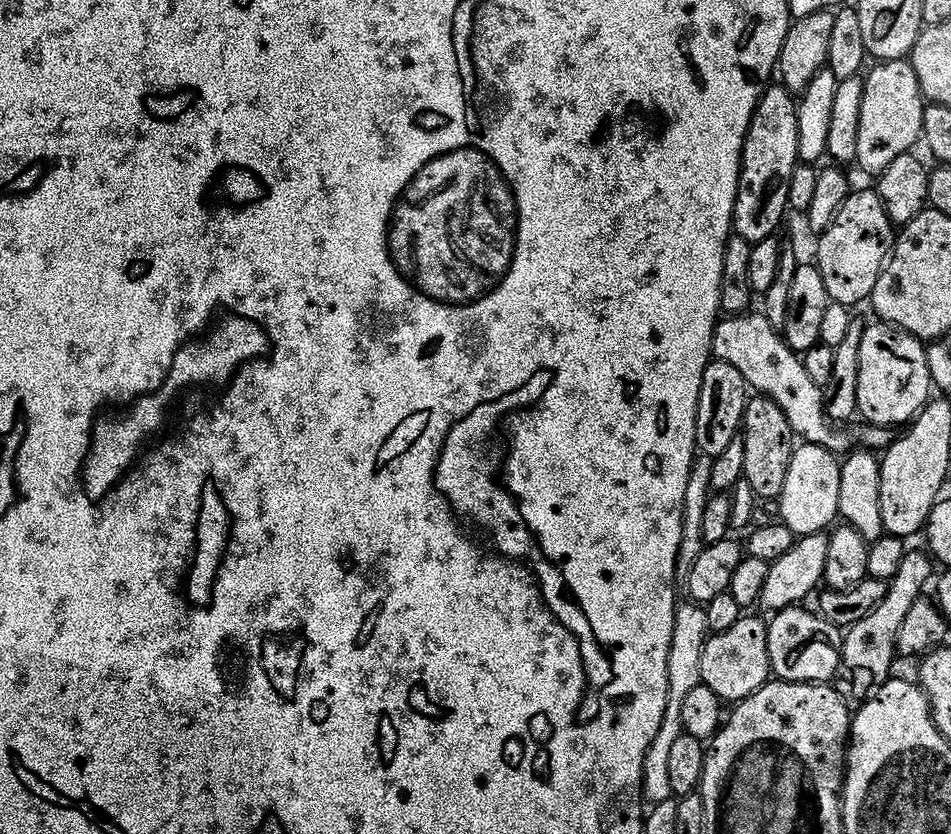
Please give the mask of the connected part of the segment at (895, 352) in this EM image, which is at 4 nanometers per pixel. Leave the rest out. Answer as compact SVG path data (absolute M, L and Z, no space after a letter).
M883 322L869 323L862 334L862 346L858 346L858 398L856 411L861 421L877 426L904 426L923 409L930 399L934 385L930 378L930 366L926 366L928 353L925 341L912 336L906 330Z

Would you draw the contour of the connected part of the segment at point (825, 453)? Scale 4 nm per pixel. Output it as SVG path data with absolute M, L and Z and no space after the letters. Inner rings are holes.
M797 443L792 451L786 482L778 497L779 519L797 537L811 532L824 532L838 516L838 474L840 460L837 453L817 444ZM829 523L829 524L828 524ZM828 524L828 525L827 525Z

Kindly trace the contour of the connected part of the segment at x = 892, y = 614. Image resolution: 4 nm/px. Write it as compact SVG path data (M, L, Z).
M905 551L902 563L898 566L898 574L894 574L894 578L887 581L888 589L882 602L875 604L870 614L866 614L866 618L847 625L840 646L842 667L834 684L836 692L844 699L845 704L863 704L875 689L889 680L891 672L888 671L892 668L892 656L897 655L898 626L902 626L906 610L910 610L912 603L925 591L924 583L933 579L932 568L934 569L934 561L927 551Z

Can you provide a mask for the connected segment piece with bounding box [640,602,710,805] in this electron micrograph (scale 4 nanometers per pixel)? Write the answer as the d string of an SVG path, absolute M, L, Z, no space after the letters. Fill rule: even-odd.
M680 602L674 614L674 630L670 634L670 654L666 658L666 678L668 679L668 701L662 718L662 726L658 726L658 734L654 734L654 742L650 742L650 750L646 750L646 758L642 762L642 786L640 791L649 805L673 799L668 777L669 751L672 743L680 737L682 726L682 701L689 690L694 690L700 682L700 663L704 641L710 633L706 626L706 614L703 607L695 602Z

